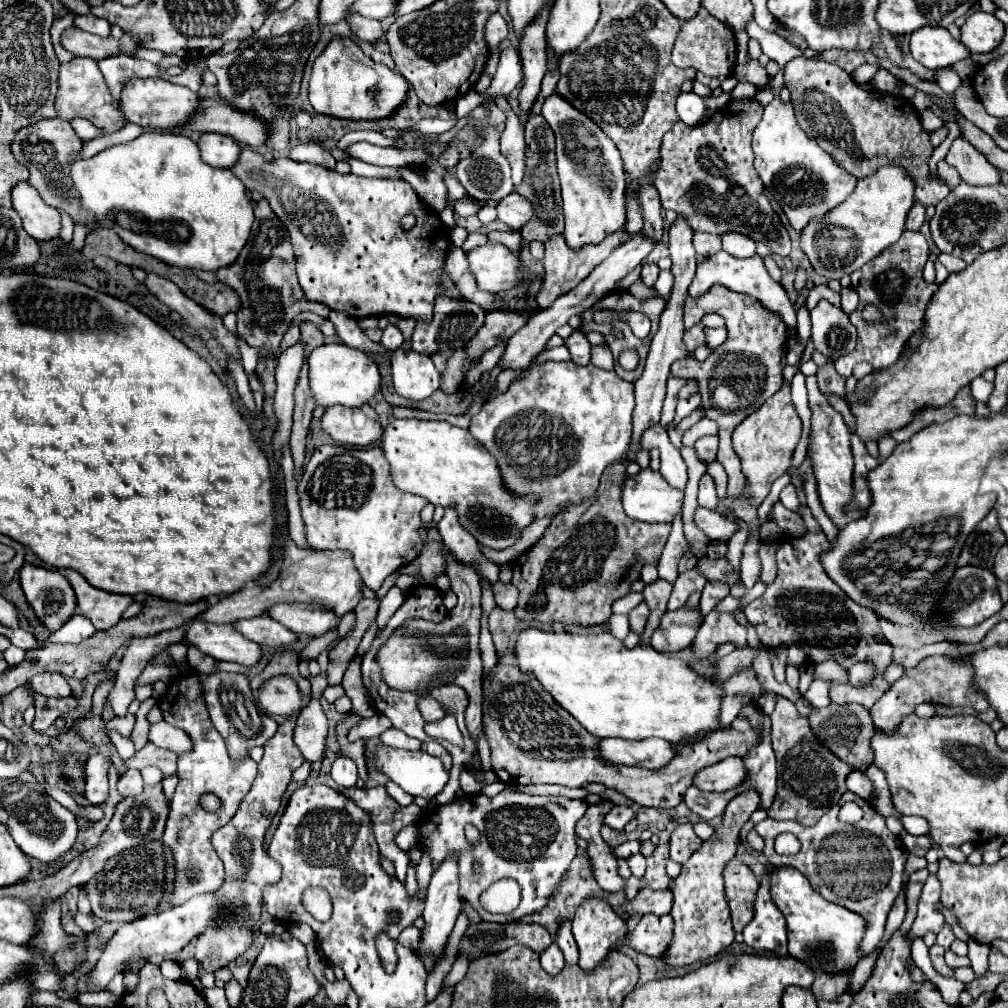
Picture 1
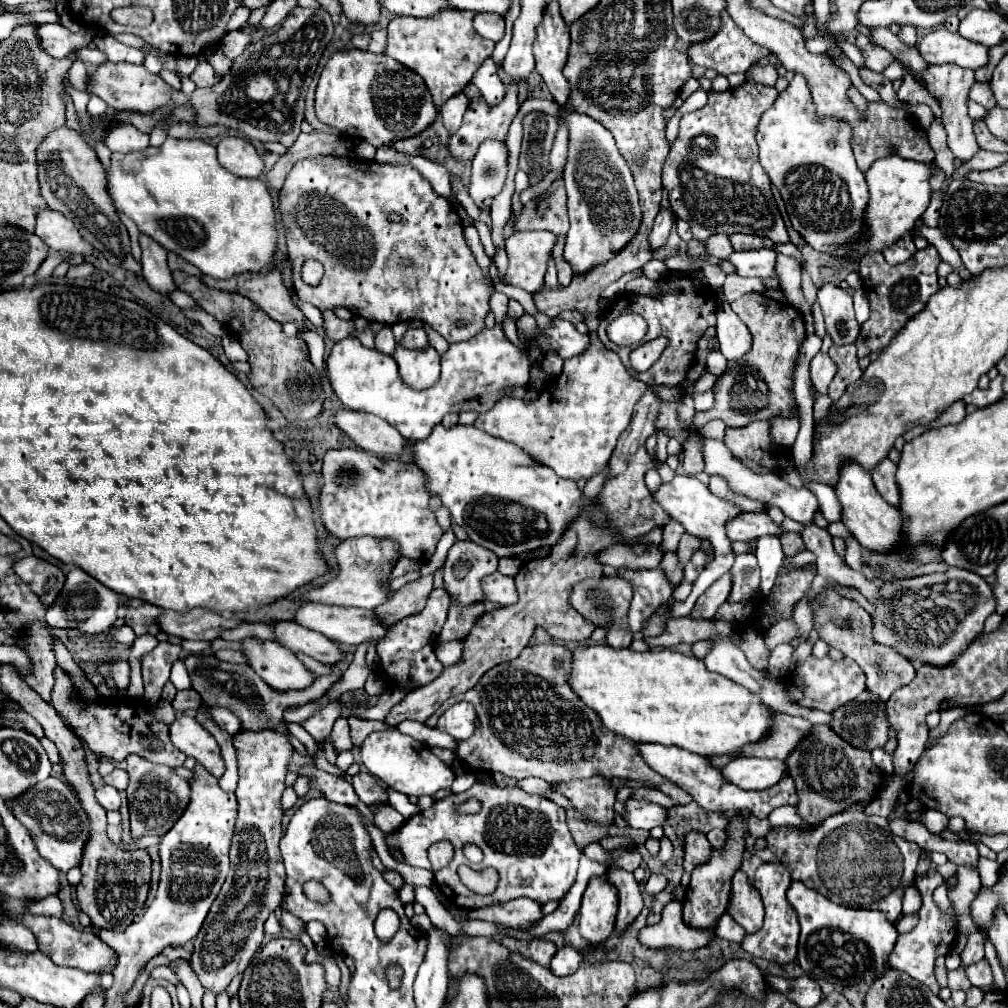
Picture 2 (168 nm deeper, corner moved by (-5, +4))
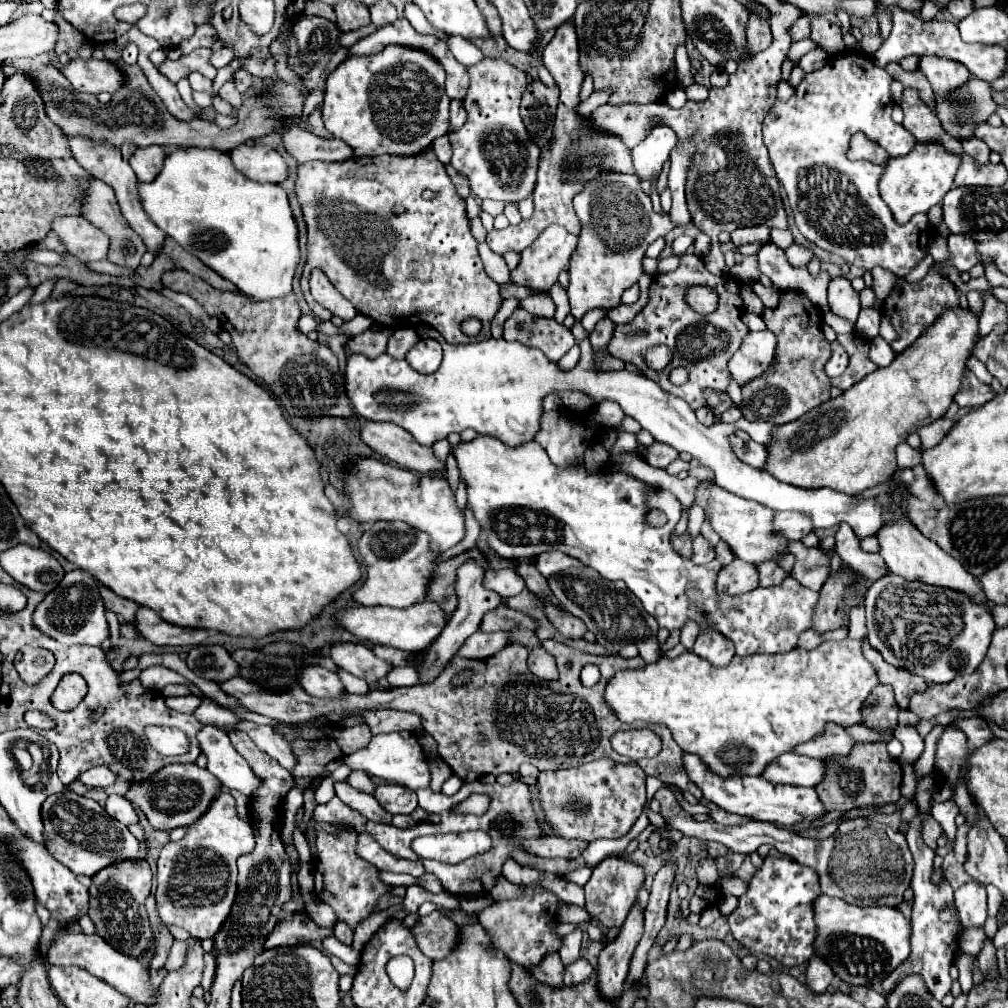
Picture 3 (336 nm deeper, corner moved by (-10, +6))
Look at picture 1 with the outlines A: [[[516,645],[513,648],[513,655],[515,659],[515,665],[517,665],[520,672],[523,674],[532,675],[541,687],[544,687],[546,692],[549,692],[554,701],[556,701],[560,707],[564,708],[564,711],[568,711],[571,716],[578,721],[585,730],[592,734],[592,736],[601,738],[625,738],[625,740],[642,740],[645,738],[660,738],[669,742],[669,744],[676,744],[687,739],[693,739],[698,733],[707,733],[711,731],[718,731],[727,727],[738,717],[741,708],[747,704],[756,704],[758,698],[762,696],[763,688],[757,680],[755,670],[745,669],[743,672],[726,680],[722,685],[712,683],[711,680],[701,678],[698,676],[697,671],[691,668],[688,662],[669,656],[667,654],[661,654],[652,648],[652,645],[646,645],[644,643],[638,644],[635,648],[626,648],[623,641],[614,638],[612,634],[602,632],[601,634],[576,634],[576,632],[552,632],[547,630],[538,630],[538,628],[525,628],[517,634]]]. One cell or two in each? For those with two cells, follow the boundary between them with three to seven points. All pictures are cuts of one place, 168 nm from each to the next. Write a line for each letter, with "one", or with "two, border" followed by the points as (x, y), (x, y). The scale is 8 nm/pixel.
A: two, border (721, 685), (722, 694), (717, 719), (722, 727)

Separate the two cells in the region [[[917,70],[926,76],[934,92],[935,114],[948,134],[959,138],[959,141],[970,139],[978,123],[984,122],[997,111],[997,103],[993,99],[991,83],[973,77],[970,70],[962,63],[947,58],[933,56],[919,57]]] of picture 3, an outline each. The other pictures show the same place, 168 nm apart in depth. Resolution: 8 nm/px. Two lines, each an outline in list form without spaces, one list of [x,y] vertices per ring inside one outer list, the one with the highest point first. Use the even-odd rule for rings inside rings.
[[[933,56],[919,57],[917,70],[926,76],[934,95],[945,96],[973,79],[970,70],[962,63]]]
[[[973,77],[950,95],[934,95],[935,114],[948,134],[959,141],[970,139],[978,123],[997,111],[991,83]]]

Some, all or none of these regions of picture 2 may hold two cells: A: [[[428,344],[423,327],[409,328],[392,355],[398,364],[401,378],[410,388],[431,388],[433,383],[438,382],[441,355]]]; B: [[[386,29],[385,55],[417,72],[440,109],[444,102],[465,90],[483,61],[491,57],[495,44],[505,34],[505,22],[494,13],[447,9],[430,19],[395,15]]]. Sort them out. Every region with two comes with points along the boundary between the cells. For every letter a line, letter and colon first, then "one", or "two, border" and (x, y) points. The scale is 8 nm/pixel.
A: two, border (427, 345), (421, 348), (398, 347)
B: two, border (476, 13), (472, 18), (474, 29), (483, 37), (491, 39), (495, 43)

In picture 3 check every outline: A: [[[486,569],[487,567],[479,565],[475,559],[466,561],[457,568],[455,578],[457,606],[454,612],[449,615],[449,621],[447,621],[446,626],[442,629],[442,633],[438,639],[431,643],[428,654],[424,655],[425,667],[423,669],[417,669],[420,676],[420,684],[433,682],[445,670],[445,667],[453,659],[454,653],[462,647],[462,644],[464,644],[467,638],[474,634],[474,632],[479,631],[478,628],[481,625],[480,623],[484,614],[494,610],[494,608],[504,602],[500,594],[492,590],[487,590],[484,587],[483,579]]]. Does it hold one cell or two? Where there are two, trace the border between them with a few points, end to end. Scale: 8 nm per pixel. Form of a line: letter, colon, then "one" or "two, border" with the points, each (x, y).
A: one

